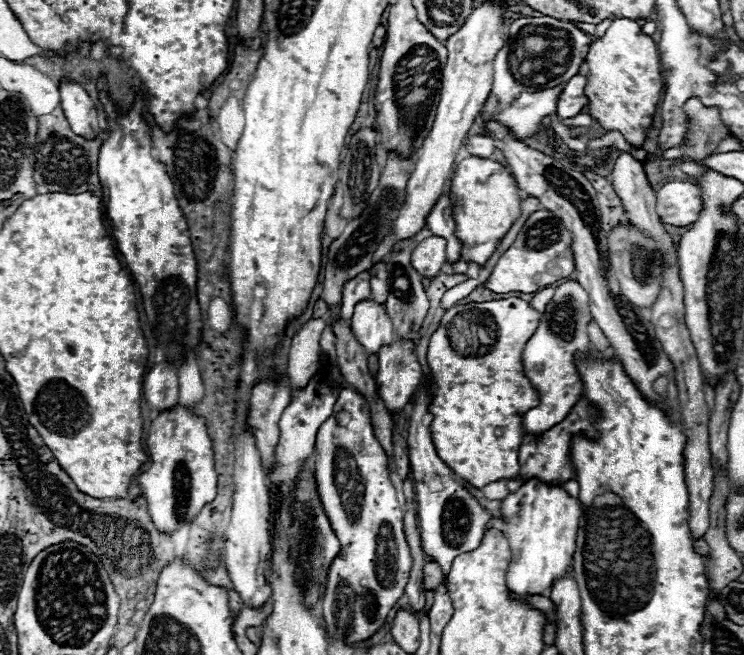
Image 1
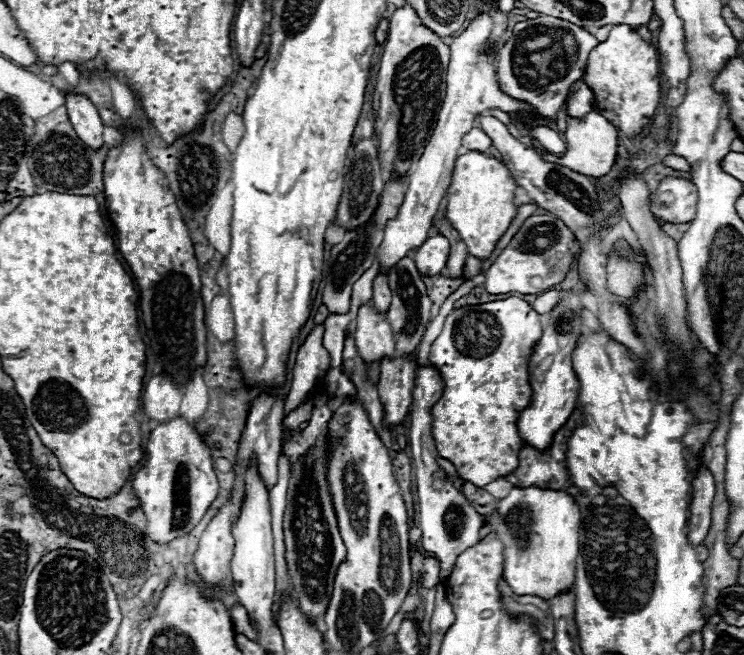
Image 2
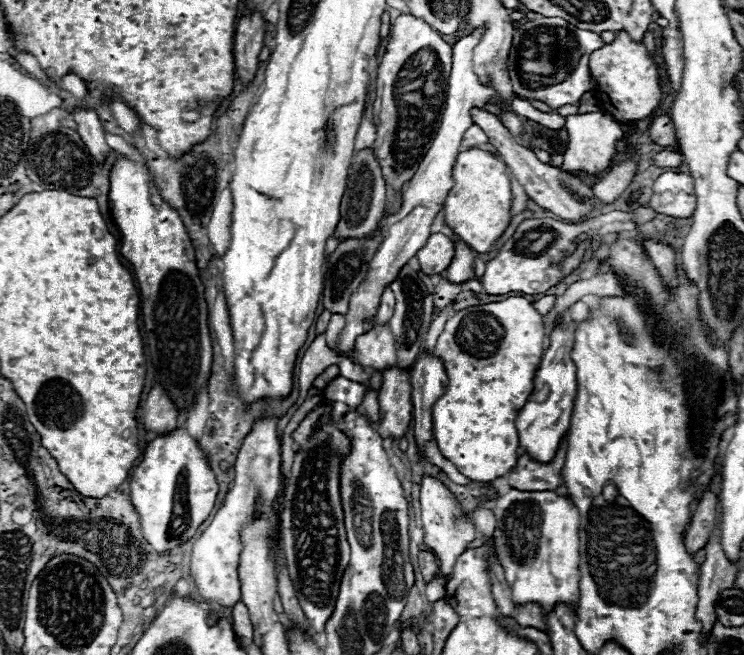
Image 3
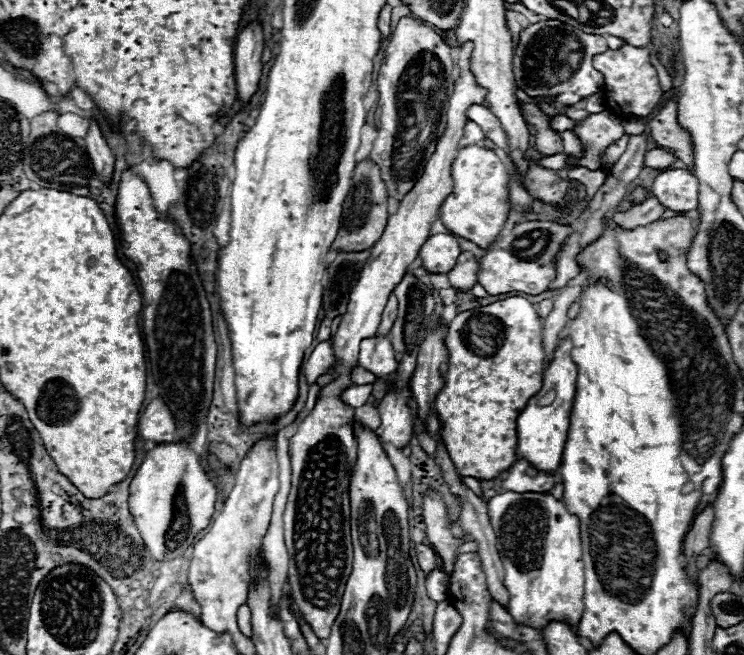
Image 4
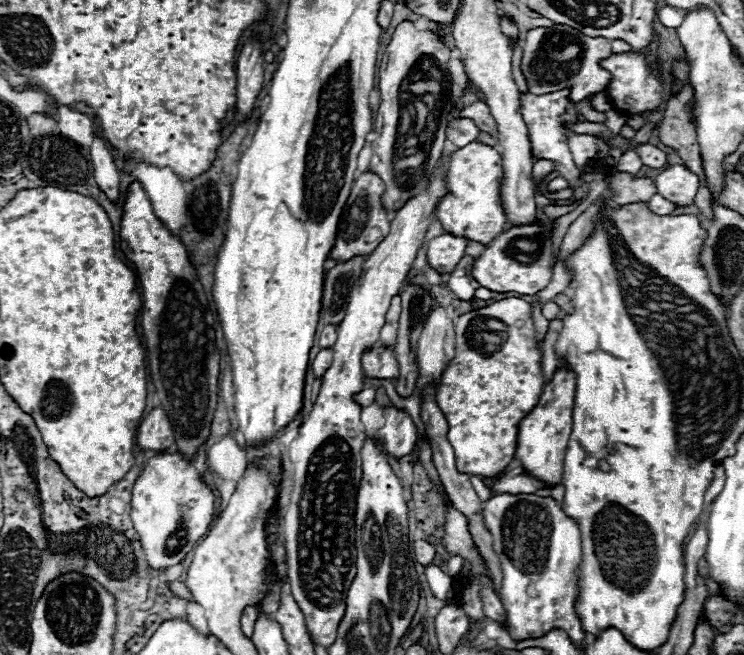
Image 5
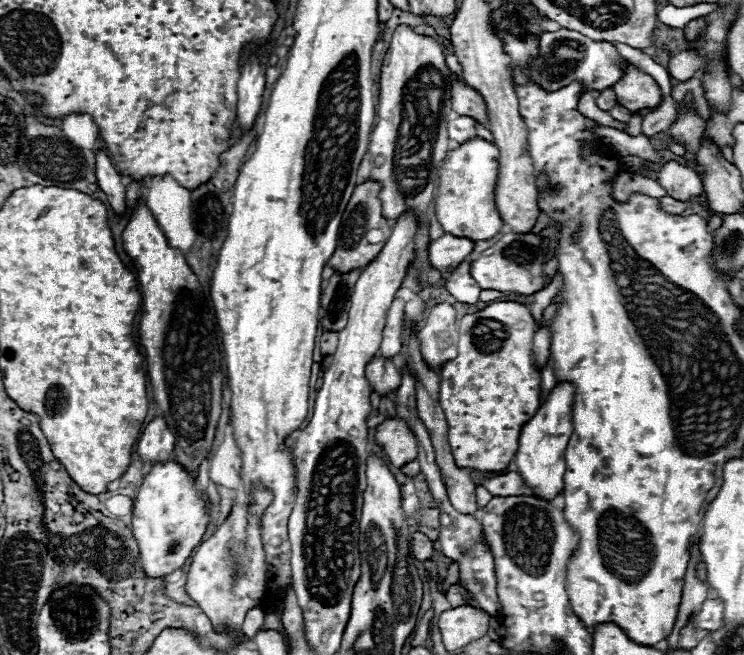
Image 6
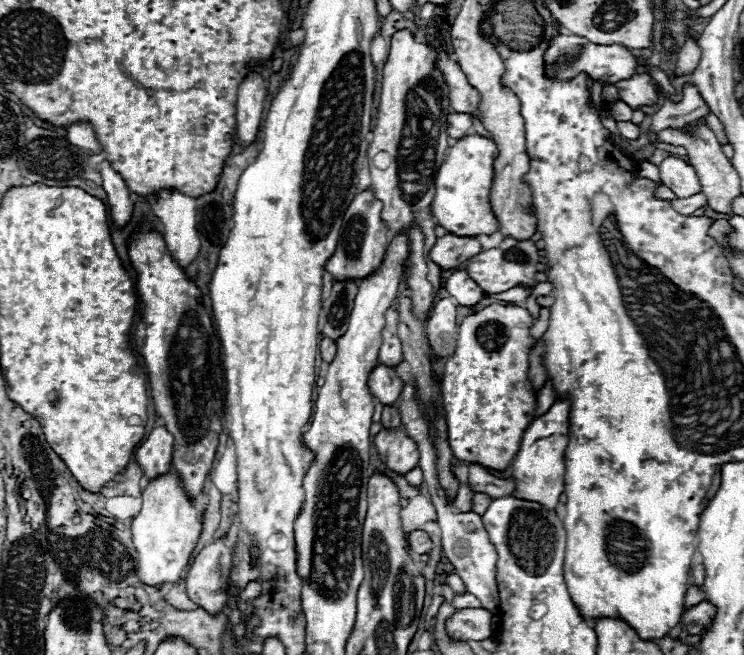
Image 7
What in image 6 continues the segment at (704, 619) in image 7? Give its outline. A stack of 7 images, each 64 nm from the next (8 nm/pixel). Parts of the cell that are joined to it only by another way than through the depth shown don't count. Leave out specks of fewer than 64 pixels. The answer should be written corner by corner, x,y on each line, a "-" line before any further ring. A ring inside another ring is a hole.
706,600
702,604
702,610
694,616
696,630
718,630
722,626
722,612
724,604
720,600

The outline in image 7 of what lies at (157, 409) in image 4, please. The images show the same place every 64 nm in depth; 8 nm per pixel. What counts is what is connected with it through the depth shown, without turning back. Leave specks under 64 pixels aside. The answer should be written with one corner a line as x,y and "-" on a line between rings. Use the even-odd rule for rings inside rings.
162,426
154,428
140,444
136,450
136,462
148,480
172,472
172,444
172,434

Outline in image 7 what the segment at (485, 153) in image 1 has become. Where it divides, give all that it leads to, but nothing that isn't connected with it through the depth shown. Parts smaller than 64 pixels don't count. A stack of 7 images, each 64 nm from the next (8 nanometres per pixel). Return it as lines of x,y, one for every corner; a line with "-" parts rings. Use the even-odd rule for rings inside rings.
452,112
448,114
448,134
452,138
462,138
472,132
472,116
464,112

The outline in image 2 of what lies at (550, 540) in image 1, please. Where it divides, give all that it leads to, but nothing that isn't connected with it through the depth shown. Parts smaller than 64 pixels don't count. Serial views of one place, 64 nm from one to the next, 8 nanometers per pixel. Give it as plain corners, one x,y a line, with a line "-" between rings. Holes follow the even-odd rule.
512,488
512,492
496,504
498,520
504,530
496,530
500,542
504,544
504,580
518,596
538,596
550,600
562,592
574,588
576,582
576,556
578,556
578,530
580,530
580,510
572,496
562,490
542,490
542,488

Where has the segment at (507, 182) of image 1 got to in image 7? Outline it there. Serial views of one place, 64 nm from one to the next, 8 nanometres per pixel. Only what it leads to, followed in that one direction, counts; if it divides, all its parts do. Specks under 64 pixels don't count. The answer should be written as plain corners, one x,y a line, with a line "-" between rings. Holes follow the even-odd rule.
478,134
462,136
448,148
444,164
436,174
436,194
432,200
432,216
436,224
444,226
456,236
480,236
492,234
500,228
490,208
490,188
494,178
494,160
498,156
496,142

